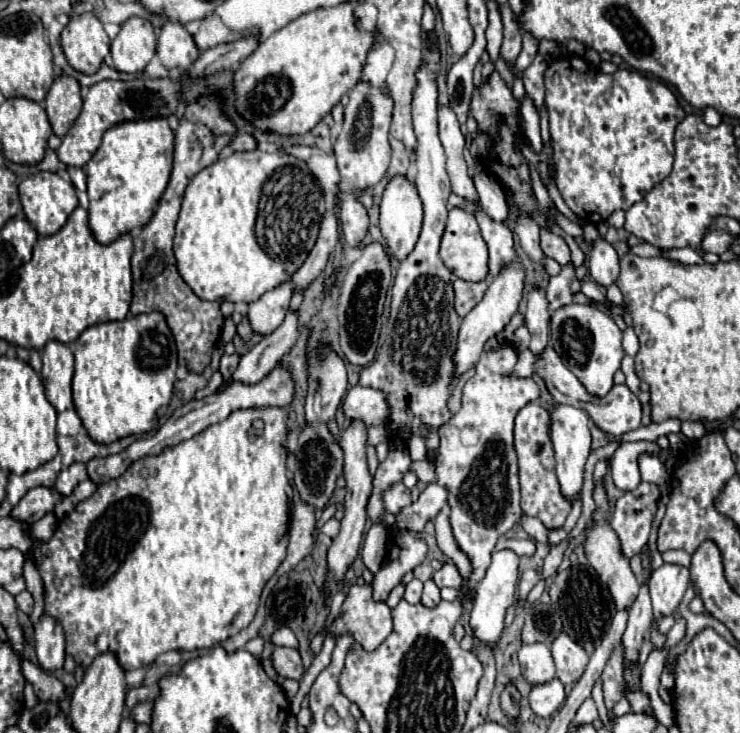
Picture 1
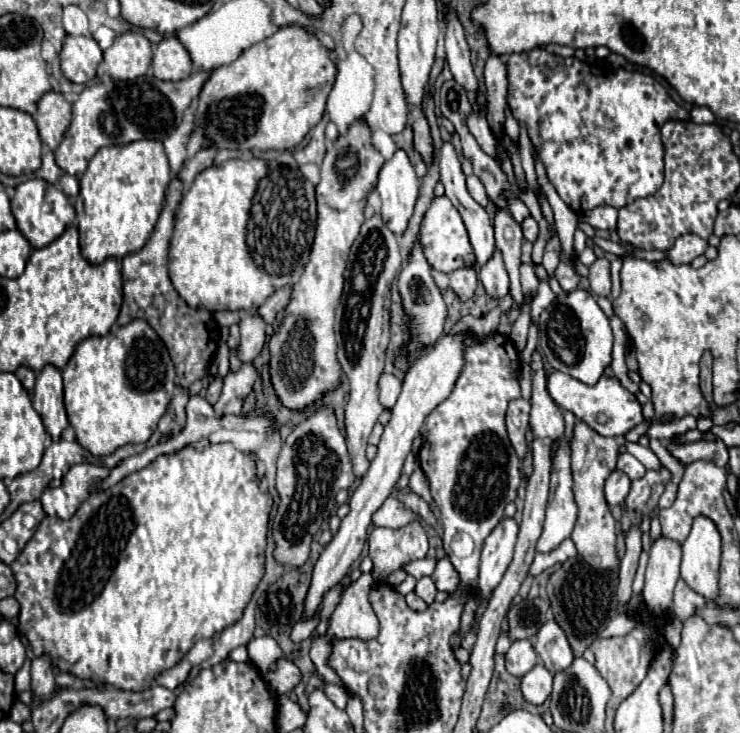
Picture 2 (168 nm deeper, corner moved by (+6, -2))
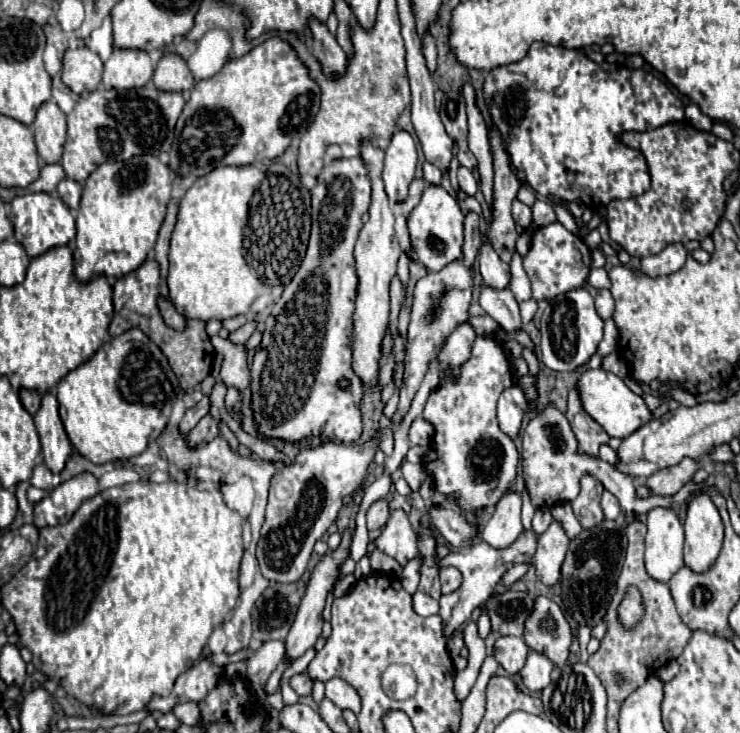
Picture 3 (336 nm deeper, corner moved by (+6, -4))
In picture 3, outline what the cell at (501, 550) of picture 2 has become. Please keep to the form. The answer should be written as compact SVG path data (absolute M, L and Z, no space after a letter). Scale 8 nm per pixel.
M509 491L495 507L493 517L481 531L481 539L493 549L507 549L521 535L521 495Z

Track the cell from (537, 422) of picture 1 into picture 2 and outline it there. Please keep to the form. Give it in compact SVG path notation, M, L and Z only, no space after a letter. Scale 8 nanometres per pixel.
M513 399L513 401L509 401L509 409L507 409L507 417L505 417L511 445L515 447L519 457L525 457L525 453L527 453L525 429L527 429L527 423L529 423L529 409L531 409L529 401Z

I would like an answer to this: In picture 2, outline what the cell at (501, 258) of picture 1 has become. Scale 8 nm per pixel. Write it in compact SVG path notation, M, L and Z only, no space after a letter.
M495 251L495 255L481 267L479 281L491 299L503 299L509 293L509 275L499 251Z

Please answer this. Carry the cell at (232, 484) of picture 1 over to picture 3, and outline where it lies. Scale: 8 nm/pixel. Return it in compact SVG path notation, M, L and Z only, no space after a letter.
M187 477L183 483L175 479L167 479L163 483L139 479L137 483L105 489L95 497L87 499L69 523L43 527L39 531L39 543L29 559L29 565L25 563L19 573L15 573L15 577L11 577L11 581L1 587L1 605L11 613L21 643L33 653L31 663L37 671L51 675L53 681L61 683L67 695L75 697L87 707L99 709L103 715L129 715L133 711L145 709L153 695L169 695L175 685L175 679L189 667L199 663L209 635L225 621L227 613L233 611L239 599L239 567L243 553L243 517L225 505L221 487L215 487L211 491L199 491L195 477Z

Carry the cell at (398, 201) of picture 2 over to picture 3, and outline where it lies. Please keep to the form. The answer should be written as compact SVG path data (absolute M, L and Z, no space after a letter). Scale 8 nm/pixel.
M395 131L391 145L385 151L383 181L391 203L403 203L409 193L409 183L415 177L417 151L413 137L407 131Z

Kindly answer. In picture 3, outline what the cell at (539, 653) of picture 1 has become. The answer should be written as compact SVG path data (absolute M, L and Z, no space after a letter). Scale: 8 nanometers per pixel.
M499 637L495 643L495 659L509 675L517 675L527 661L529 647L523 637Z

